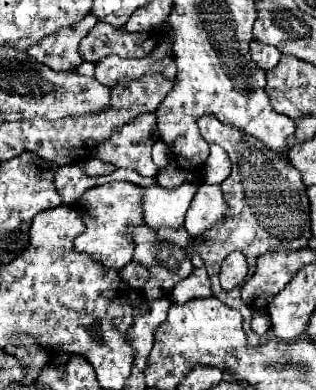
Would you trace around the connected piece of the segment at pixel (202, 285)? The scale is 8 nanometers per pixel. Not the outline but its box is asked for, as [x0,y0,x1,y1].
[171,268,213,304]

